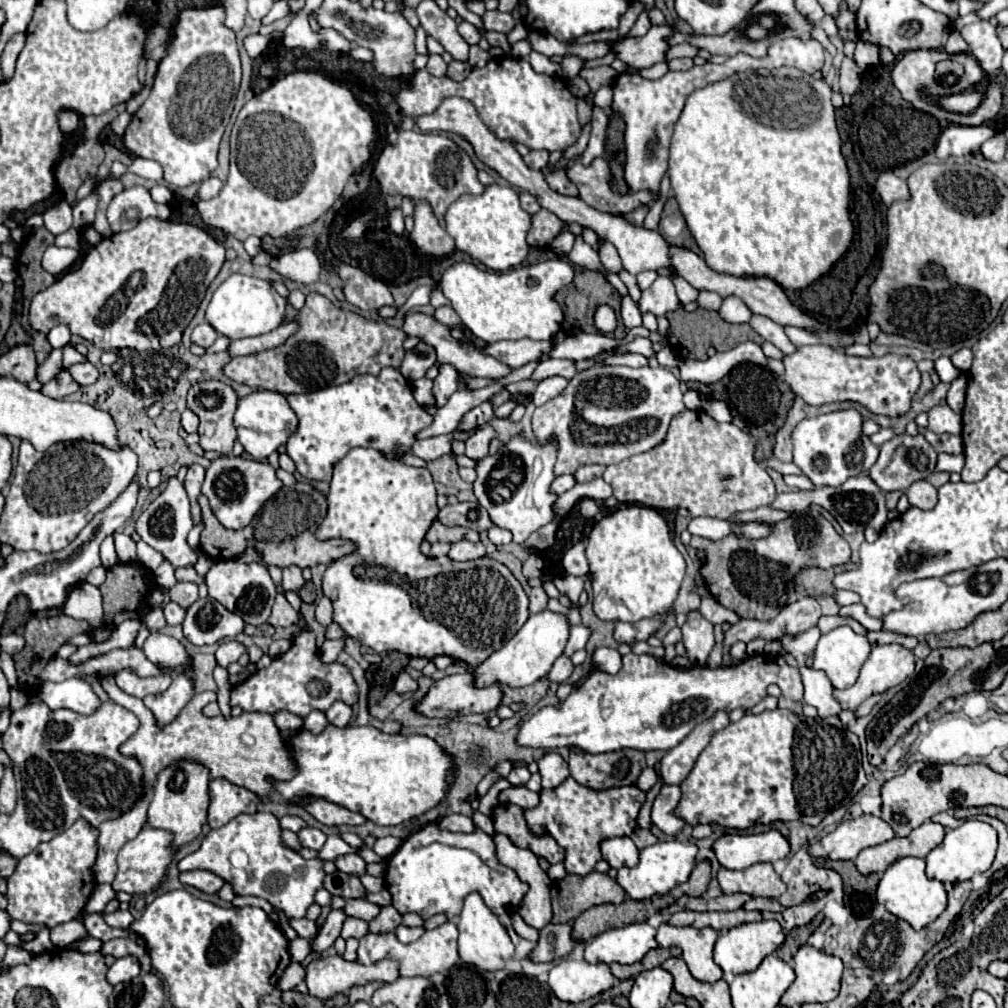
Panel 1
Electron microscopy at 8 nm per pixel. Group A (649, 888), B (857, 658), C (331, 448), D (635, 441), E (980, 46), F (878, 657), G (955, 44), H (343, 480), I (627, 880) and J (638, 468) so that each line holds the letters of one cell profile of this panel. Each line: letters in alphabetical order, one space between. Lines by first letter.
A I
B
C
D
E
F
G
H
J

